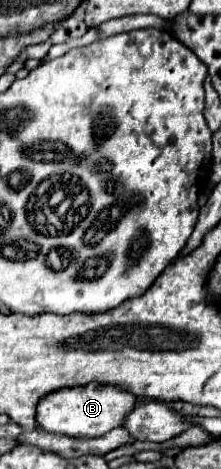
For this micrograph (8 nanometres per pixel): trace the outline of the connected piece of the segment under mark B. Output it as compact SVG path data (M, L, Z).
M91 382L79 388L63 388L47 394L37 406L37 422L45 432L67 434L67 436L101 436L113 428L125 424L127 414L135 408L135 396L129 390L121 390L113 384Z

